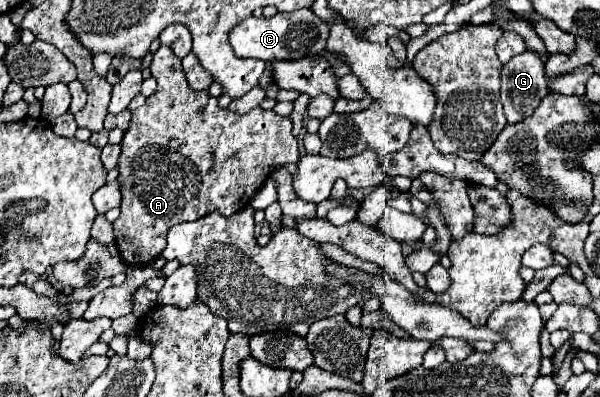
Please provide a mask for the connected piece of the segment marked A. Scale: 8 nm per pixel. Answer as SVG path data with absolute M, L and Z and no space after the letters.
M160 46L150 64L152 76L158 82L158 92L146 98L146 104L132 112L132 124L122 140L122 160L118 164L122 186L122 214L114 222L114 236L120 258L128 266L144 266L162 254L166 248L166 232L180 222L192 222L208 212L230 216L246 208L252 194L264 184L276 168L288 162L298 162L300 152L292 136L292 120L278 116L274 110L254 108L250 114L236 114L218 106L218 98L206 90L192 90L182 70L182 60L168 48Z

